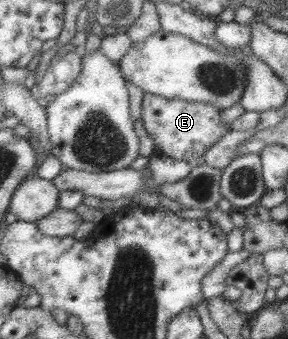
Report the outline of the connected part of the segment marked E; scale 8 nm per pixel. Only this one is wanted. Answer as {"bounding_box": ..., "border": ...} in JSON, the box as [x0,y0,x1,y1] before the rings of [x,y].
{"bounding_box":[140,93,230,164],"border":[[[143,93],[140,117],[153,146],[157,146],[158,151],[153,149],[154,154],[163,154],[173,160],[193,164],[230,129],[230,124],[222,121],[221,111],[218,106],[209,103]]]}

